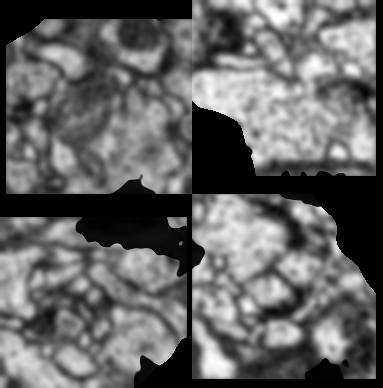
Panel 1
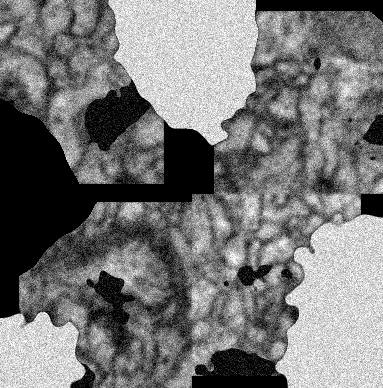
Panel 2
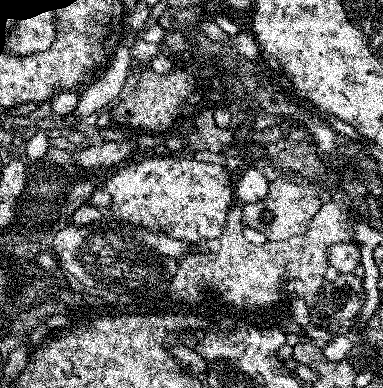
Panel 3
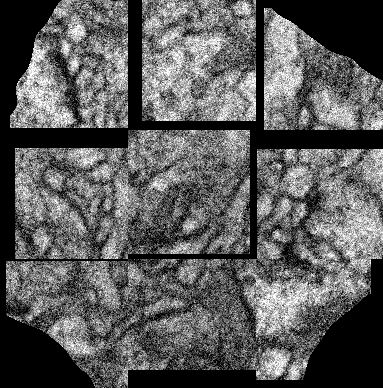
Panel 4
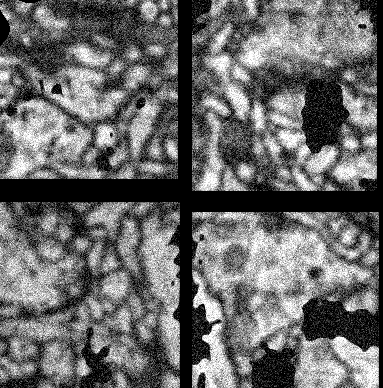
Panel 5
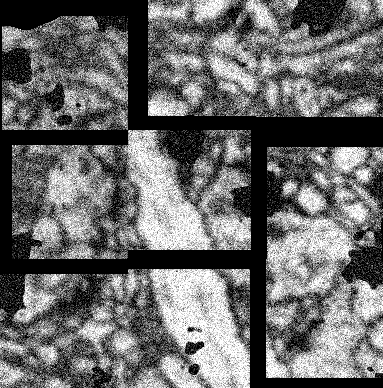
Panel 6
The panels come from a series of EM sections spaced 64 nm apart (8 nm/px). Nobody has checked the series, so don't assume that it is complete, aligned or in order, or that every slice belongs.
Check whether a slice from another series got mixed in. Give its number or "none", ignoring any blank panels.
3

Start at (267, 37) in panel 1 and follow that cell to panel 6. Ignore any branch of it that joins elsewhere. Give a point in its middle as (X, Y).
(343, 159)

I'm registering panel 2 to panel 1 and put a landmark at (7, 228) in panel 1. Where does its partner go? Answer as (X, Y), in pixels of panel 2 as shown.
(220, 190)

